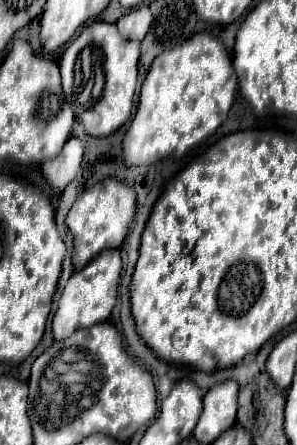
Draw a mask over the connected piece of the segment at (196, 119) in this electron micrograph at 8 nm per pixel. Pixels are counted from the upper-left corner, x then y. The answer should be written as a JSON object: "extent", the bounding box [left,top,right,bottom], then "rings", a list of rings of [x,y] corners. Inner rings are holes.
{"extent":[122,31,238,165],"rings":[[[208,31],[158,55],[140,91],[136,117],[130,123],[122,155],[126,165],[152,165],[170,155],[182,157],[198,141],[212,135],[228,117],[238,89],[232,59],[222,41]]]}

